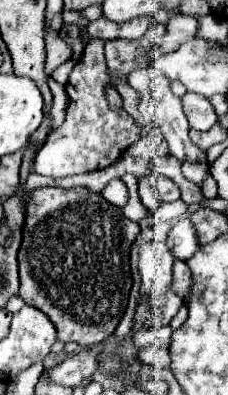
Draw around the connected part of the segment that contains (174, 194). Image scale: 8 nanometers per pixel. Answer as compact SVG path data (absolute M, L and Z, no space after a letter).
M159 176L156 181L158 199L162 202L174 202L180 199L179 187L171 179Z

